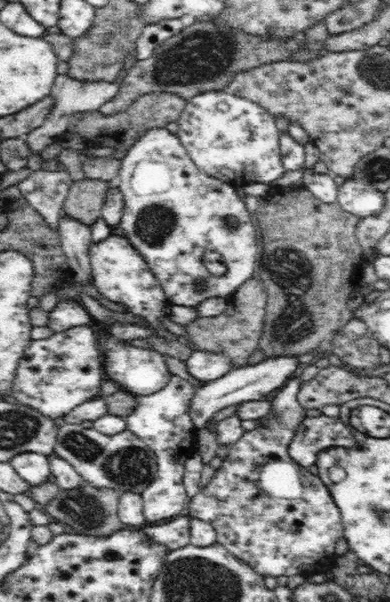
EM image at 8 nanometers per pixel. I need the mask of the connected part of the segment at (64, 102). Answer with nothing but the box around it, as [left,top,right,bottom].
[23,74,118,154]

